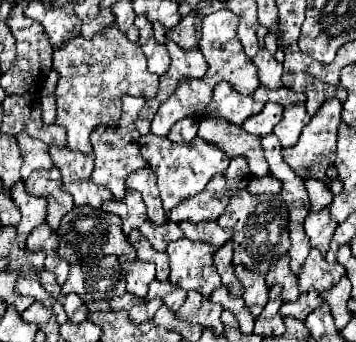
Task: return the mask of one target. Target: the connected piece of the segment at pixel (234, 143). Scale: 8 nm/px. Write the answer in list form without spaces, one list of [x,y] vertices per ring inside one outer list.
[[[205,118],[199,124],[199,138],[211,140],[211,144],[219,144],[229,158],[245,156],[249,162],[249,170],[253,176],[267,176],[269,166],[261,150],[261,138],[247,134],[241,126],[227,124],[221,118]]]

